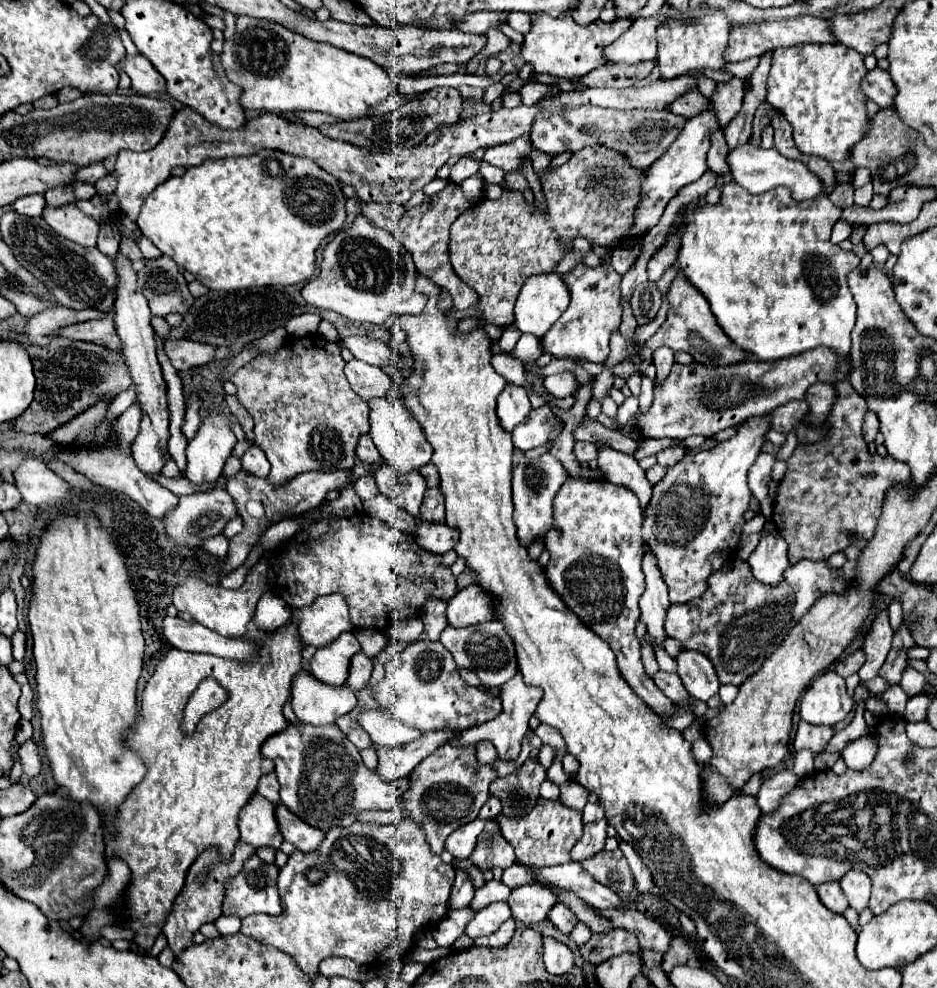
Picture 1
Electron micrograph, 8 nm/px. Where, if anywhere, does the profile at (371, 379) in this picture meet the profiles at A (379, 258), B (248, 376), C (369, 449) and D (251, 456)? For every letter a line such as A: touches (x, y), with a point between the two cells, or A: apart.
A: apart
B: touches (351, 385)
C: apart
D: apart

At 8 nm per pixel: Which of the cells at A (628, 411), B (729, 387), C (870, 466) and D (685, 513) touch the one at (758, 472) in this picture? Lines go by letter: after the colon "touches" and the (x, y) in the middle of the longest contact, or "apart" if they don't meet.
A: apart
B: apart
C: touches (773, 508)
D: touches (747, 473)

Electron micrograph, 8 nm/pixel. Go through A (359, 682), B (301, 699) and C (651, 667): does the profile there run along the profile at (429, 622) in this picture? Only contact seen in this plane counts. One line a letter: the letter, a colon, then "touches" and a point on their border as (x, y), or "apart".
A: apart
B: apart
C: apart

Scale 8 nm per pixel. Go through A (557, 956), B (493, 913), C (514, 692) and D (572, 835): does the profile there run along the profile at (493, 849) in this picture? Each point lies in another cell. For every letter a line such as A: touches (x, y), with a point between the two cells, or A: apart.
A: apart
B: apart
C: apart
D: touches (505, 839)

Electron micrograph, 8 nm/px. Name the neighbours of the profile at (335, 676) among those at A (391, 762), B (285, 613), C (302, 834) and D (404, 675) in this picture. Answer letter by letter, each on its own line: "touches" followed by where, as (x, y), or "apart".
A: apart
B: apart
C: apart
D: apart

